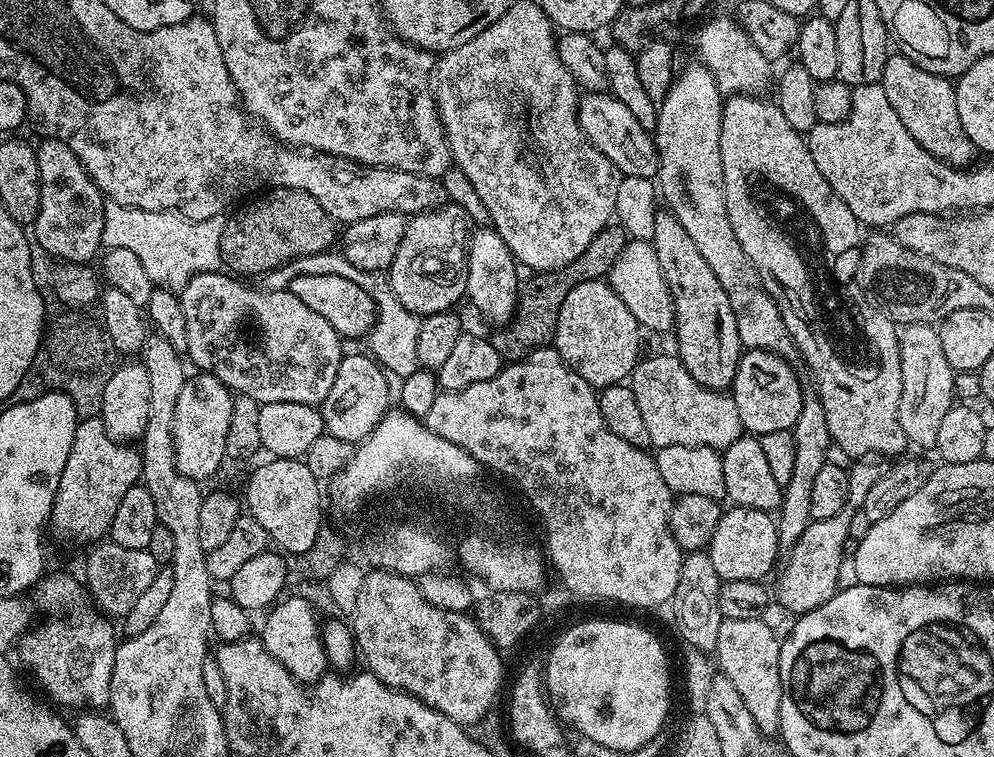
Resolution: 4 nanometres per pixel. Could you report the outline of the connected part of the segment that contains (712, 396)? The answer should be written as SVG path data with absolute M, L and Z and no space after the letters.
M679 355L648 356L630 372L630 394L642 410L648 444L662 446L710 446L723 450L745 435L734 398L724 390L707 388L686 370Z

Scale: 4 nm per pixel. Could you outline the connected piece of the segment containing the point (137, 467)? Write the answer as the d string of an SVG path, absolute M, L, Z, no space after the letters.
M81 419L76 425L70 458L66 458L52 503L51 535L53 532L68 544L75 540L88 545L103 541L109 535L113 518L121 511L120 503L127 498L128 491L138 484L141 476L141 455L135 447L113 440L104 429L103 419Z

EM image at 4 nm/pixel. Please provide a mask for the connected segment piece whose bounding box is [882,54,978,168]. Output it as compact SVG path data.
M892 54L889 55L884 67L882 87L886 98L890 98L890 106L894 106L894 114L898 114L898 118L902 118L902 126L906 126L906 130L910 130L914 142L918 142L918 146L922 146L922 150L934 154L934 158L938 158L942 162L953 164L955 168L968 168L975 161L972 159L978 156L978 149L970 142L966 130L962 130L962 118L958 118L956 90L949 77L939 76L926 70L907 54L901 54L901 56Z

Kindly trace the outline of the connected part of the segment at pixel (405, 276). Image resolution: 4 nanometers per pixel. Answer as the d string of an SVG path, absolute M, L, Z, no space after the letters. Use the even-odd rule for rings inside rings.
M452 203L411 217L392 265L386 269L391 294L417 318L455 309L455 304L465 299L468 290L468 212Z

